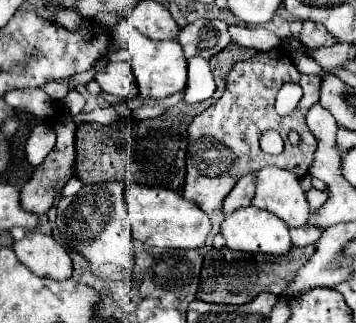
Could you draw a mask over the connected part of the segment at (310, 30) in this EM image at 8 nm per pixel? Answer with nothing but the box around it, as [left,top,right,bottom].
[300,21,334,47]

